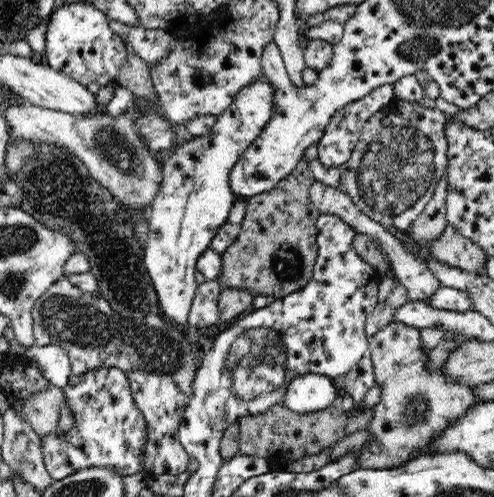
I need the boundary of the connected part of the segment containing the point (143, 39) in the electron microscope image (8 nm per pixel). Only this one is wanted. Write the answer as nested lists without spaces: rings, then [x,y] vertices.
[[[109,18],[109,26],[122,39],[130,41],[135,52],[149,66],[156,66],[156,62],[160,62],[166,56],[170,43],[177,37],[176,33],[163,29],[136,30],[112,18]]]

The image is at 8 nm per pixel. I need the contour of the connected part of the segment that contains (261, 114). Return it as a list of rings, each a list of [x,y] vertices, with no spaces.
[[[263,78],[250,86],[242,87],[232,104],[221,115],[216,116],[216,123],[209,134],[184,142],[174,150],[162,166],[164,169],[162,188],[148,214],[150,232],[148,232],[148,246],[144,250],[144,261],[154,290],[158,294],[160,314],[163,318],[168,318],[172,324],[182,327],[184,331],[189,327],[188,316],[199,285],[194,277],[197,271],[196,262],[204,250],[210,246],[213,234],[216,234],[228,216],[228,211],[235,199],[235,194],[230,189],[230,172],[272,118],[272,95],[272,87],[264,82]]]

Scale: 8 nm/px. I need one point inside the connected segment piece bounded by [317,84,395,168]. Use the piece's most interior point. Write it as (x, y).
(336, 147)

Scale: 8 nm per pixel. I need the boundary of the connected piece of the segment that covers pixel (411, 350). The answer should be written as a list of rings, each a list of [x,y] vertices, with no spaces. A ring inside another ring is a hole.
[[[394,321],[370,336],[370,356],[376,384],[382,387],[380,404],[367,428],[376,435],[372,444],[358,451],[361,469],[386,470],[410,460],[416,447],[423,447],[441,431],[446,423],[460,418],[475,402],[475,387],[449,384],[441,370],[429,372],[425,368],[426,352],[420,342],[419,329]]]

